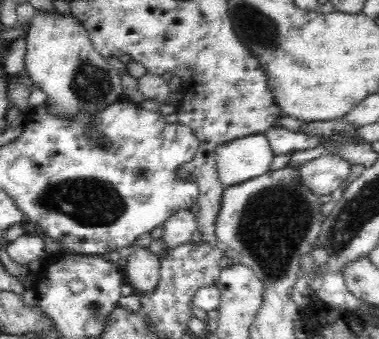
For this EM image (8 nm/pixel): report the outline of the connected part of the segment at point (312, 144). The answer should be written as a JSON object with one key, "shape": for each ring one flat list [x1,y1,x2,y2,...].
{"shape":[[280,126,266,130,265,135,274,156,282,156,282,154,297,150,316,148,318,141,322,140,320,136,305,136]]}

